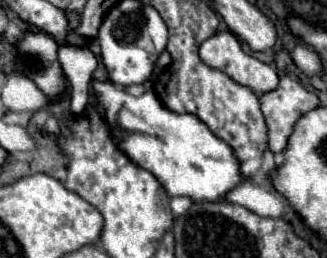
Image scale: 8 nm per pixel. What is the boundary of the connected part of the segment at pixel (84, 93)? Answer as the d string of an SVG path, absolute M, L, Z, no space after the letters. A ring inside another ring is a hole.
M61 45L57 51L57 59L63 67L65 77L71 81L71 87L73 87L71 113L81 115L81 111L85 109L89 101L89 83L97 67L97 59L85 45L83 47Z

